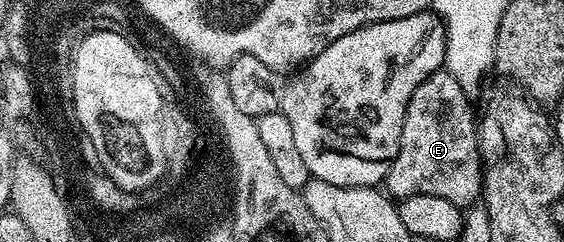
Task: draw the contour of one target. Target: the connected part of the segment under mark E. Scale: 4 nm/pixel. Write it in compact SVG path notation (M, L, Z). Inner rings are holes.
M440 70L432 74L428 80L423 80L413 90L413 98L409 98L409 106L405 110L405 122L401 126L401 146L397 150L397 158L391 164L391 168L387 172L385 181L386 195L394 198L396 201L404 200L410 196L417 194L437 194L441 198L445 198L445 202L453 202L461 210L476 203L480 199L481 189L483 187L483 165L479 158L479 138L477 135L477 116L471 113L472 101L466 92L461 90L461 86L457 86L457 82L445 70Z

